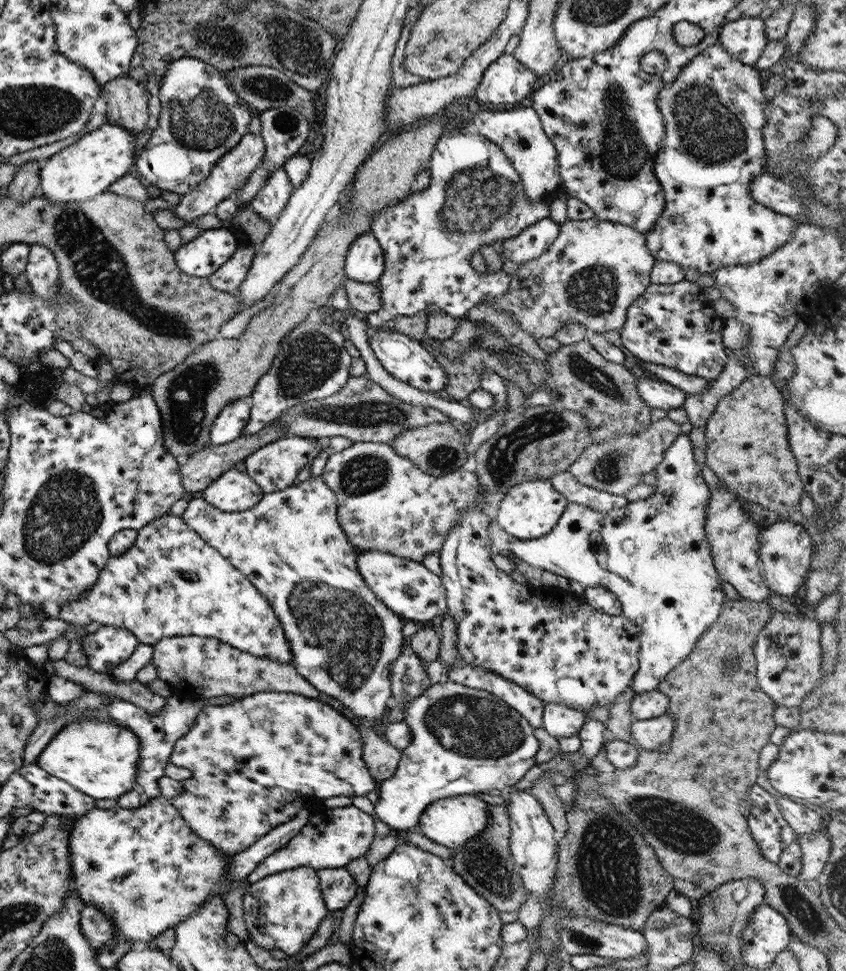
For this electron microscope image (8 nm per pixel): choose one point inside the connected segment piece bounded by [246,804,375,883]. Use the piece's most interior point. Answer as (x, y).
(332, 837)

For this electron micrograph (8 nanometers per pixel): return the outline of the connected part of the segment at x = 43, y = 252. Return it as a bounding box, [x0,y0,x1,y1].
[24,244,58,304]

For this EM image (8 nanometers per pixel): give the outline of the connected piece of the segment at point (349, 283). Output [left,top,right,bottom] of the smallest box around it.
[341,278,382,315]

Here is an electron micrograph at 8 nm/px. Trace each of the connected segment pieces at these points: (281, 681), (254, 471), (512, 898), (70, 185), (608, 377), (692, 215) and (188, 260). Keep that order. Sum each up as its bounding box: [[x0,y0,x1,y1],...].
[[150,636,321,699],[243,437,327,494],[449,805,525,912],[38,122,135,204],[547,338,650,444],[644,42,799,274],[173,228,236,278]]

